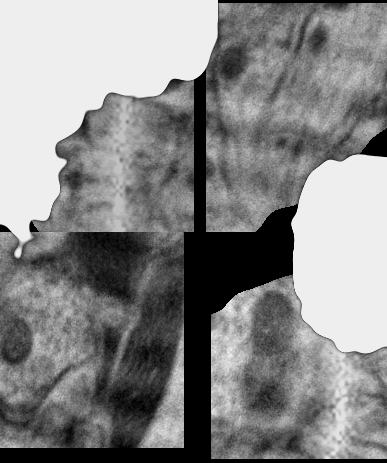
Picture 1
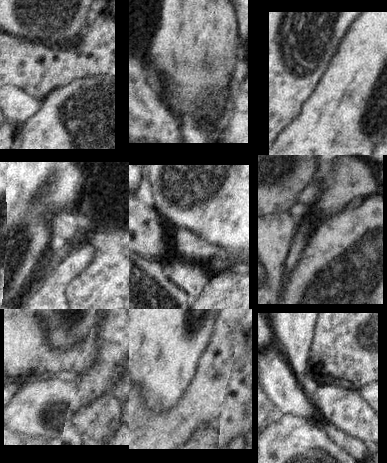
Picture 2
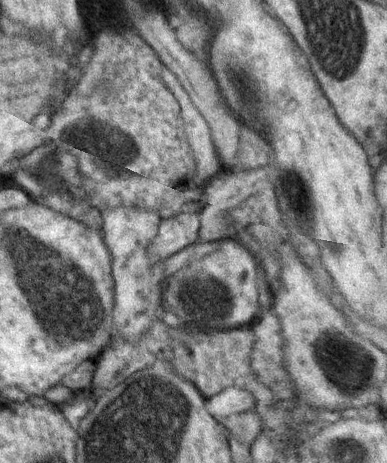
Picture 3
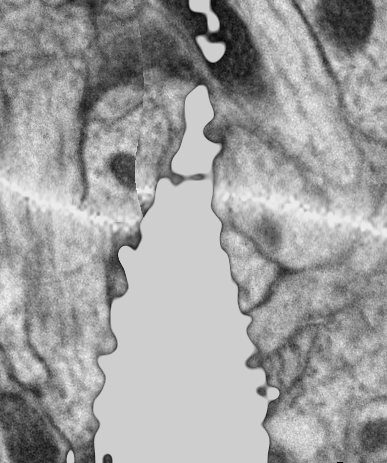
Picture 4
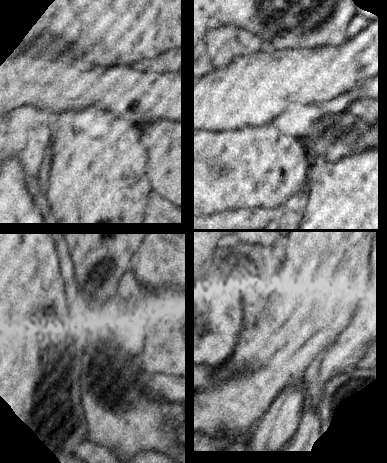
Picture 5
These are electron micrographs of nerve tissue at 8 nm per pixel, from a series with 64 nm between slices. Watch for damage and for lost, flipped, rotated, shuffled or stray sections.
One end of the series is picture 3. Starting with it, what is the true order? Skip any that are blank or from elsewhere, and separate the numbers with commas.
3, 2, 1, 4, 5

